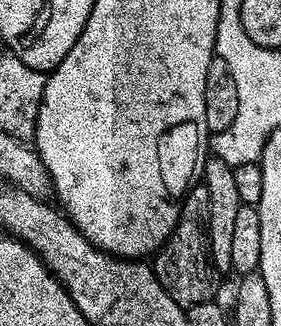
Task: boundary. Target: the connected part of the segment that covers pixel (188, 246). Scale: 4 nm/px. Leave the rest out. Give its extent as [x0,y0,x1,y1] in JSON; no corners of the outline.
[153,182,221,308]

